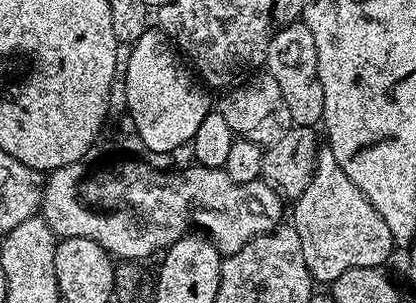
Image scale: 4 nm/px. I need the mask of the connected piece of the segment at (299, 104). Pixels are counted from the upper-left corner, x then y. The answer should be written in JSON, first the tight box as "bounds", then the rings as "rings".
{"bounds":[266,21,324,128],"rings":[[[303,21],[281,26],[268,40],[266,71],[278,81],[293,124],[315,128],[324,118],[324,94],[322,81],[318,81],[318,53],[314,49],[314,37]]]}

